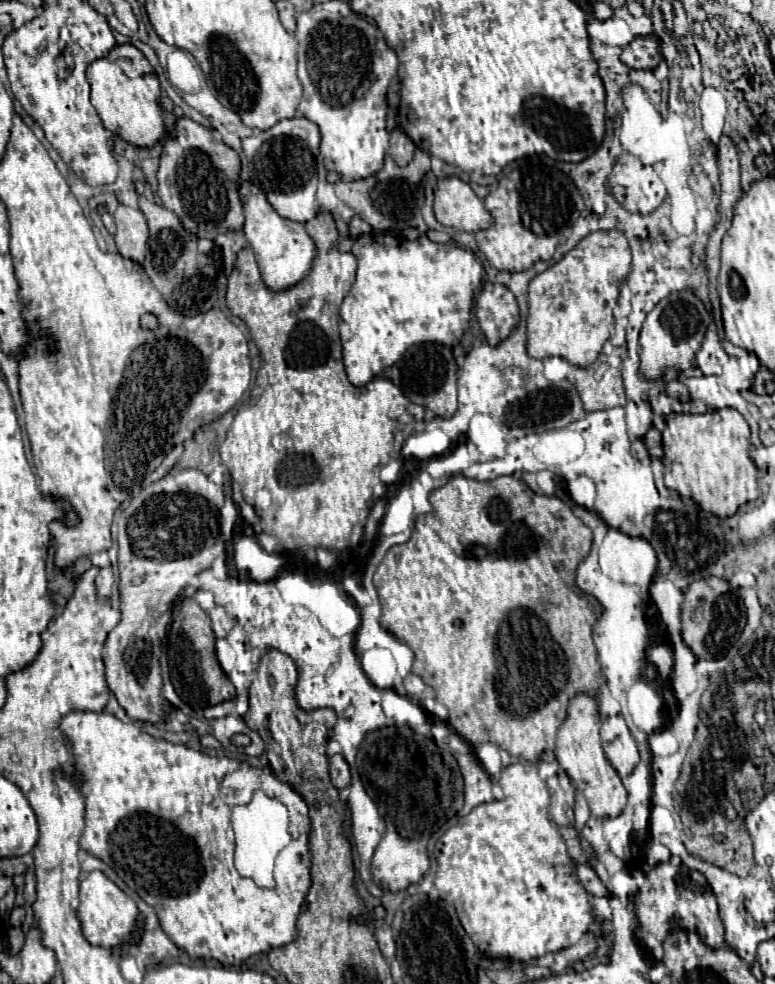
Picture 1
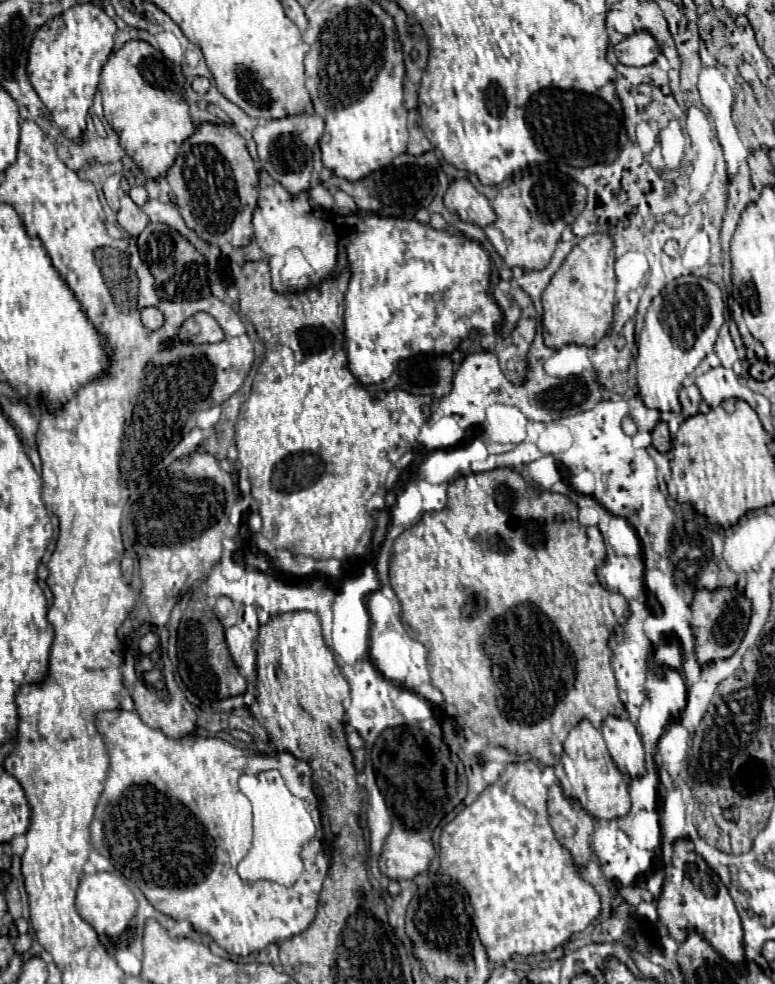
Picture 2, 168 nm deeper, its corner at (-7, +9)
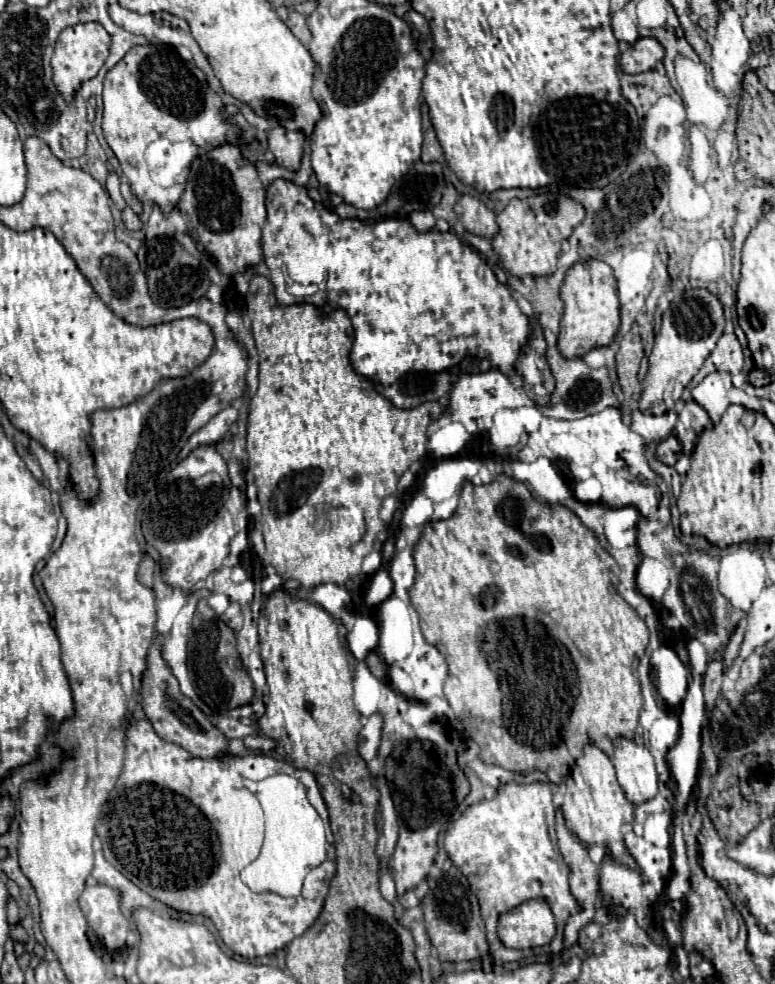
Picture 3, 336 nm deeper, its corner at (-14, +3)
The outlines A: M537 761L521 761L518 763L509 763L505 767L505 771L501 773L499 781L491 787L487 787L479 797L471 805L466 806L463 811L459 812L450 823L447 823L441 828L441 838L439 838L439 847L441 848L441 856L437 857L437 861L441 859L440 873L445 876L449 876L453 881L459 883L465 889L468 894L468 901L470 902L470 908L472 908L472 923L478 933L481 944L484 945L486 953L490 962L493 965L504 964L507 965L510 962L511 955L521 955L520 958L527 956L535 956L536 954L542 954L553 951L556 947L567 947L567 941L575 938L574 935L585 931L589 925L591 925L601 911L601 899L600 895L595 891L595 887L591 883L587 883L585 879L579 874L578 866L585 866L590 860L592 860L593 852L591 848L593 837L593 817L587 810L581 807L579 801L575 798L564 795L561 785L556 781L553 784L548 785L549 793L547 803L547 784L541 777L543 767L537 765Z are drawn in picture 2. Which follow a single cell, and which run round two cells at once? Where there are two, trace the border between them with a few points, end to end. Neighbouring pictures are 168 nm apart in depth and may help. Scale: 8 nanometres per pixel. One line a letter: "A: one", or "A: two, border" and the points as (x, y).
A: two, border (548, 803), (547, 811), (550, 827), (556, 838), (569, 851), (573, 860), (578, 865)

